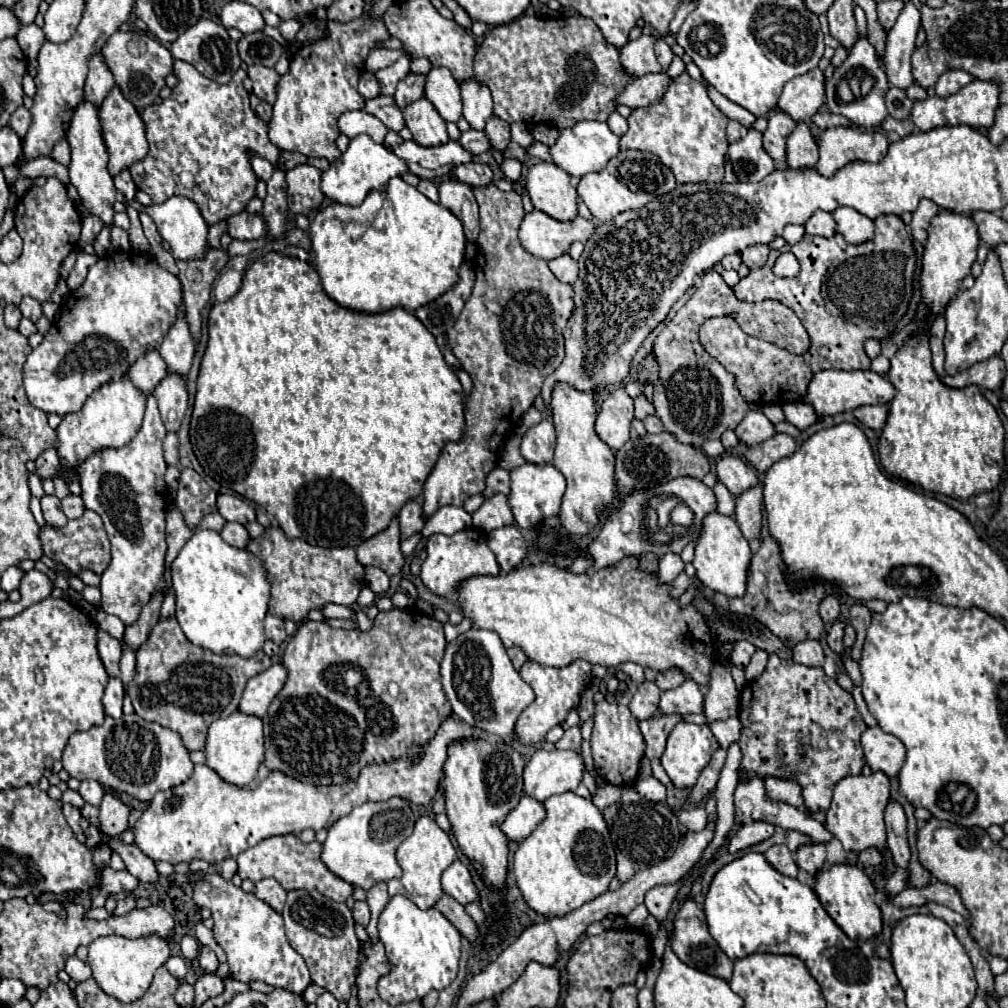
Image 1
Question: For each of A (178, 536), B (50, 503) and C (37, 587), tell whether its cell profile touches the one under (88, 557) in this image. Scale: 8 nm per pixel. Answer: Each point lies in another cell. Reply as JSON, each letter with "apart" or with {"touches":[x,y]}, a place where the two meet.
{"A":"apart","B":{"touches":[58,526]},"C":"apart"}

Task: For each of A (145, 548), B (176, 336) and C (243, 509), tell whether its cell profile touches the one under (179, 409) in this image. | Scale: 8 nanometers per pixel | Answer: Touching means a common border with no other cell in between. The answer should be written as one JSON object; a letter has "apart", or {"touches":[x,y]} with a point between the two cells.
{"A":{"touches":[159,411]},"B":{"touches":[177,373]},"C":"apart"}

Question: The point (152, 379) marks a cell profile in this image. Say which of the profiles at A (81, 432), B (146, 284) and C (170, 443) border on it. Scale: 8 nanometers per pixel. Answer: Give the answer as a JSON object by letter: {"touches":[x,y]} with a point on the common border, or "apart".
{"A":{"touches":[136,385]},"B":{"touches":[140,356]},"C":"apart"}

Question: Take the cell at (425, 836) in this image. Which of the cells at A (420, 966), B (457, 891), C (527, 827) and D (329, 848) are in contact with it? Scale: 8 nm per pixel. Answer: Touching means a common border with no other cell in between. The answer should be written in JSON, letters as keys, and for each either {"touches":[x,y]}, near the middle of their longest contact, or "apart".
{"A":{"touches":[411,901]},"B":{"touches":[441,875]},"C":"apart","D":{"touches":[398,847]}}

